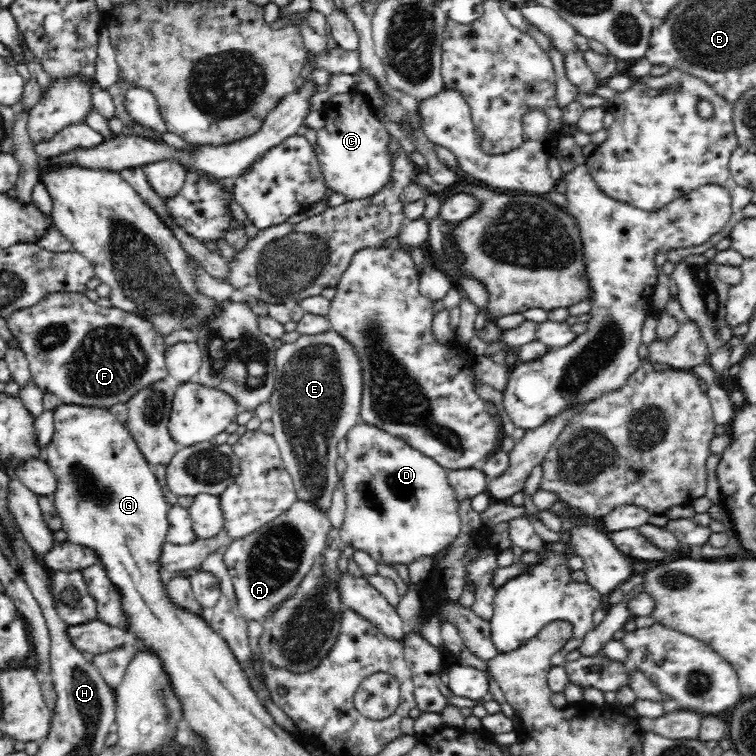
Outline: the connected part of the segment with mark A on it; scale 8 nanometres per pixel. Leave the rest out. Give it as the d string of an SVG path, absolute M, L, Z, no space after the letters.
M296 500L286 513L280 514L262 528L250 532L248 536L222 547L220 551L223 554L223 563L232 578L239 611L246 620L262 622L276 604L294 594L299 582L315 566L326 548L328 532L332 528L327 512L316 509L312 503Z

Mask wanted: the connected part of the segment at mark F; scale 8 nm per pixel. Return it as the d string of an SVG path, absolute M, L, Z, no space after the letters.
M83 292L47 294L36 305L15 310L5 319L12 336L26 355L33 383L42 392L55 394L64 405L109 409L118 402L128 402L138 390L145 389L168 375L165 354L155 343L158 334L151 322L113 306L99 306Z

